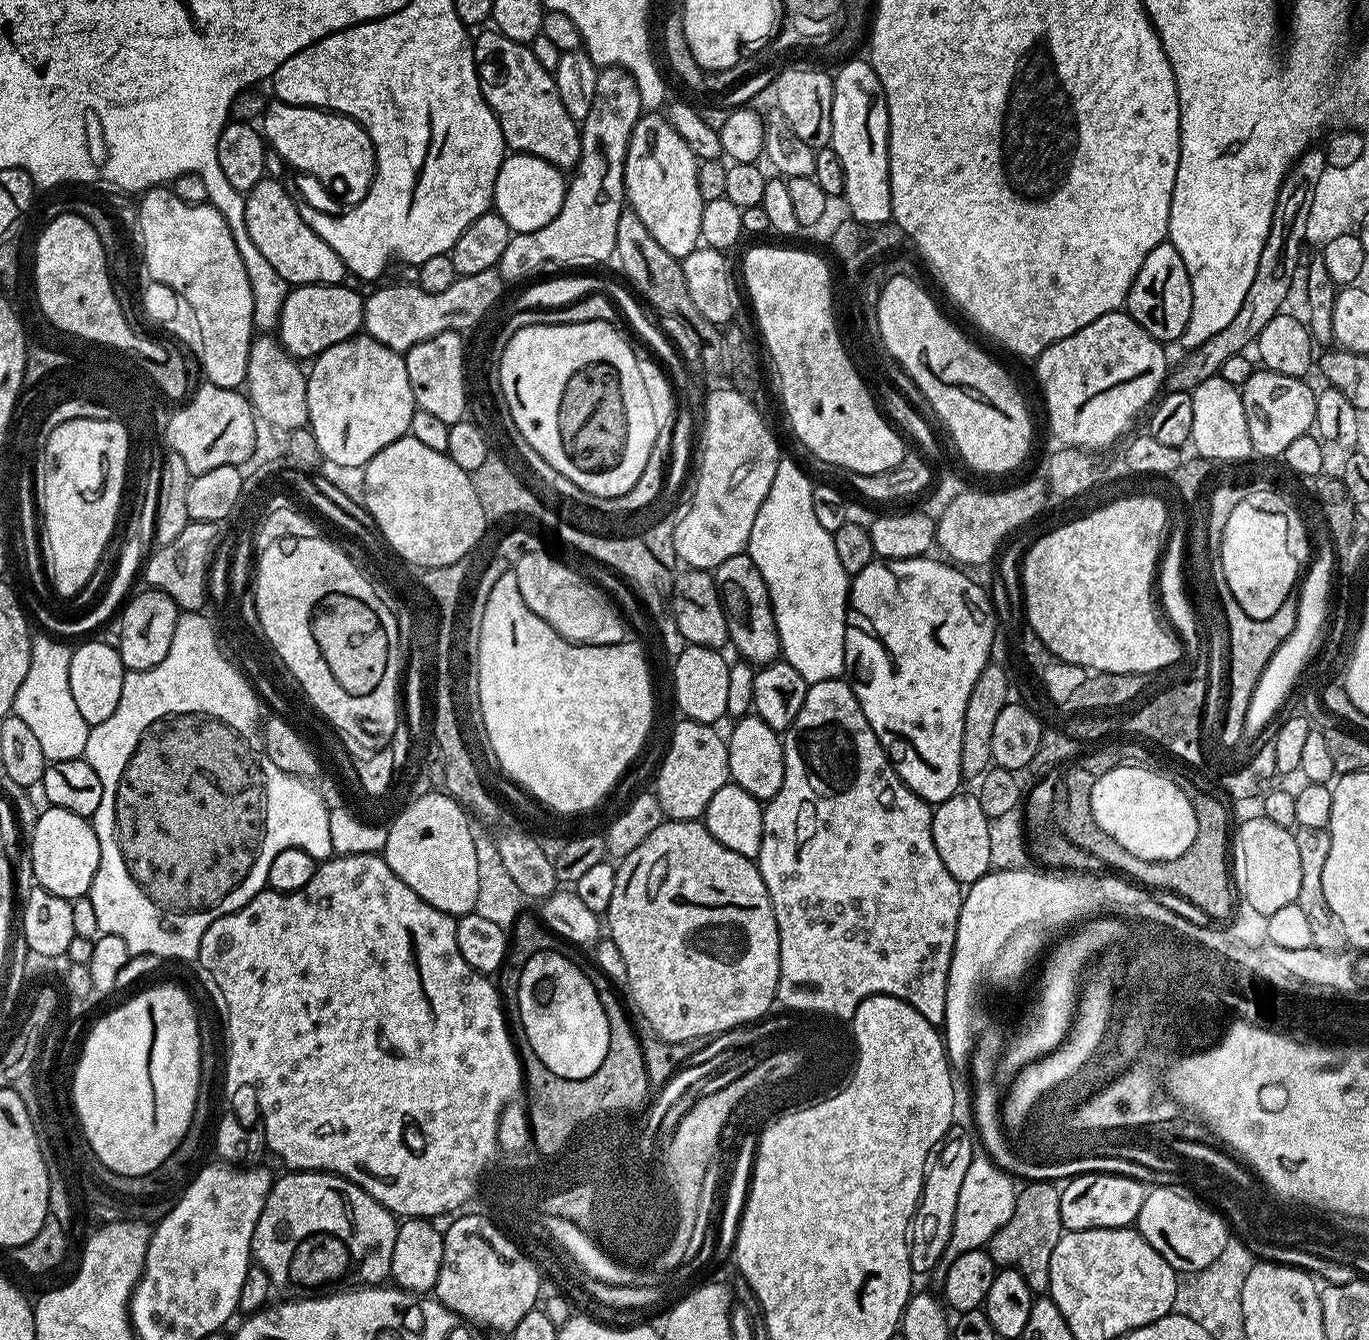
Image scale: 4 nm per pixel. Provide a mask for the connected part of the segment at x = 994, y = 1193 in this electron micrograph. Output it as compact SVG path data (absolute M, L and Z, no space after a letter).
M973 1155L970 1166L966 1170L966 1179L962 1182L962 1190L958 1190L958 1210L954 1210L954 1226L950 1234L950 1242L946 1242L946 1250L940 1255L935 1271L943 1274L948 1271L950 1266L954 1266L956 1259L962 1258L962 1254L970 1254L970 1250L983 1249L988 1240L994 1238L994 1234L998 1234L998 1230L1002 1230L1002 1226L1006 1226L1006 1222L1010 1222L1010 1214L1014 1214L1017 1191L1017 1181L1008 1173L1003 1172L988 1155Z

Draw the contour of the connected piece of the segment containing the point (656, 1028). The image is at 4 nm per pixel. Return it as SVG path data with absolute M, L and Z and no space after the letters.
M665 819L629 856L619 861L614 878L614 894L610 897L610 906L606 913L606 932L622 953L622 962L626 962L628 975L627 991L632 991L632 1000L640 1007L642 1015L648 1019L653 1033L666 1042L686 1044L697 1042L703 1036L715 1038L721 1033L741 1025L765 1019L773 1011L772 1004L777 1003L776 987L780 977L780 939L778 938L778 922L774 918L774 906L770 906L770 894L766 890L766 882L762 882L759 867L749 857L734 854L734 850L726 850L714 834L700 820Z

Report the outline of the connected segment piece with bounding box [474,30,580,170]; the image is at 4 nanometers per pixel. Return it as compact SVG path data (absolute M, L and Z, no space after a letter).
M498 30L491 31L475 37L476 73L484 100L500 120L505 145L548 160L561 170L571 169L580 159L580 130L578 121L562 106L555 75L534 58L528 44L511 40Z

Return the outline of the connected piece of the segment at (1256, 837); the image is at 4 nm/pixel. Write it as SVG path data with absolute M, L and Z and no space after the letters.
M1256 814L1235 825L1230 840L1230 871L1239 899L1249 904L1260 918L1290 906L1298 898L1302 886L1302 865L1298 859L1298 842L1292 828L1278 826L1262 814Z

